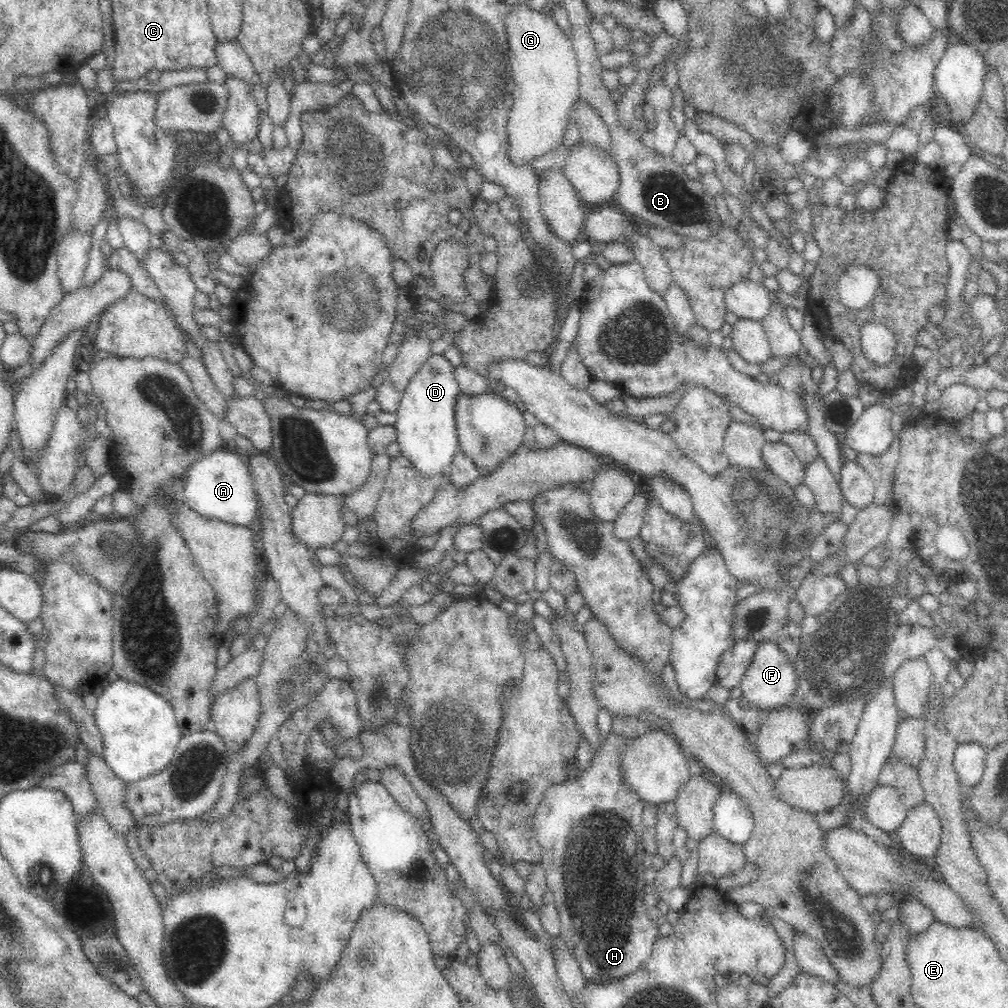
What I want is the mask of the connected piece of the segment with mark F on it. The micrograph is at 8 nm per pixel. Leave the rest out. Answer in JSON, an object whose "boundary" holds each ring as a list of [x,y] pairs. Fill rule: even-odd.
{"boundary":[[[762,641],[758,645],[740,687],[742,695],[748,700],[749,704],[757,706],[761,710],[766,711],[792,705],[793,694],[797,688],[796,672],[778,643]]]}

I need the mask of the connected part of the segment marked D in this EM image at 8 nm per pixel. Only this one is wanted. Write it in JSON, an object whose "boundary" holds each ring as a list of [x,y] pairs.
{"boundary":[[[430,355],[410,379],[396,414],[400,455],[423,476],[448,476],[454,456],[459,452],[455,412],[461,391],[454,378],[454,367],[442,355]]]}

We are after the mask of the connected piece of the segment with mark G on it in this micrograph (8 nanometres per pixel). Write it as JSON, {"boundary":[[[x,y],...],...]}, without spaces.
{"boundary":[[[526,2],[513,4],[512,10],[505,16],[505,31],[507,34],[507,59],[508,67],[511,69],[510,76],[510,93],[513,98],[513,107],[511,111],[507,112],[506,120],[506,130],[508,133],[508,147],[510,147],[510,152],[508,152],[508,157],[514,165],[524,164],[529,165],[534,159],[539,156],[545,155],[547,152],[554,150],[554,148],[560,146],[562,136],[566,130],[566,125],[570,119],[571,112],[573,111],[574,103],[577,102],[578,89],[579,89],[579,65],[577,64],[577,59],[575,56],[575,51],[573,50],[572,41],[568,39],[568,36],[564,34],[562,28],[556,23],[552,15],[544,13],[542,10],[534,10],[528,7]]]}

